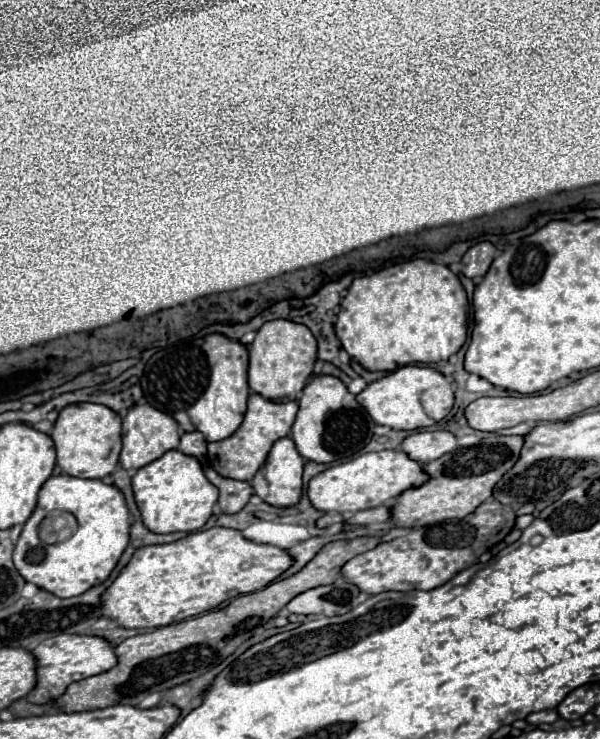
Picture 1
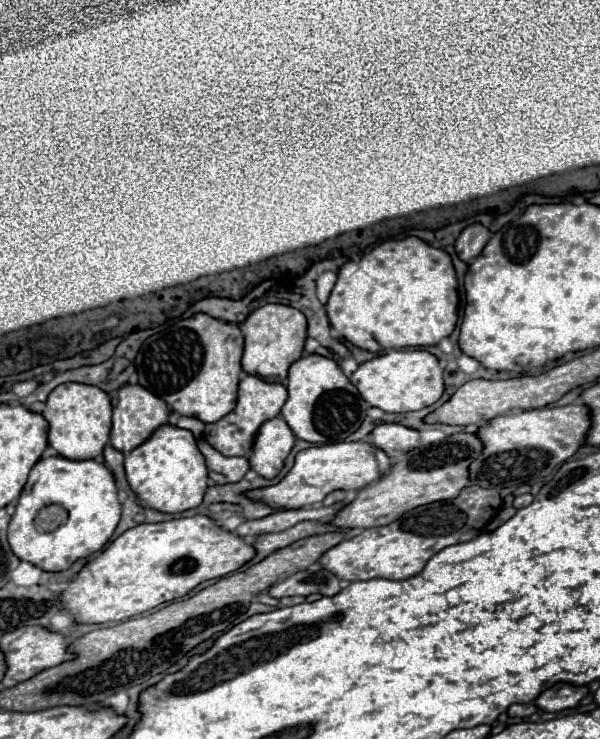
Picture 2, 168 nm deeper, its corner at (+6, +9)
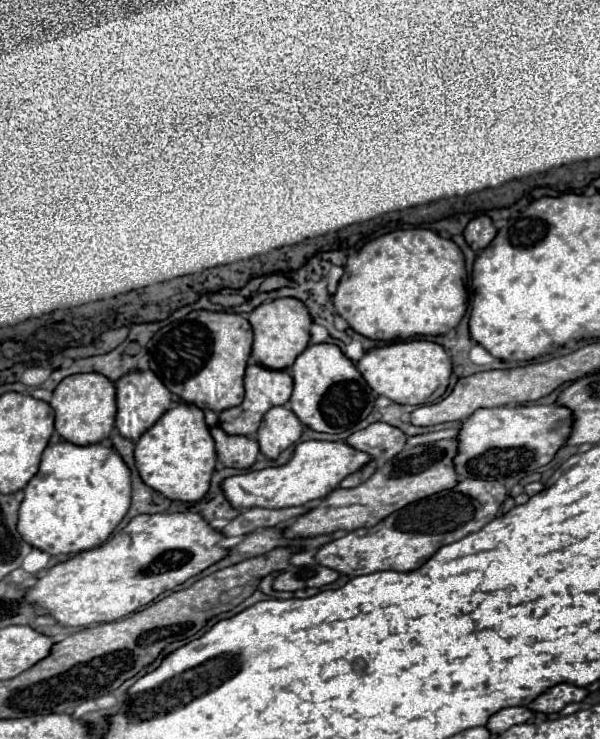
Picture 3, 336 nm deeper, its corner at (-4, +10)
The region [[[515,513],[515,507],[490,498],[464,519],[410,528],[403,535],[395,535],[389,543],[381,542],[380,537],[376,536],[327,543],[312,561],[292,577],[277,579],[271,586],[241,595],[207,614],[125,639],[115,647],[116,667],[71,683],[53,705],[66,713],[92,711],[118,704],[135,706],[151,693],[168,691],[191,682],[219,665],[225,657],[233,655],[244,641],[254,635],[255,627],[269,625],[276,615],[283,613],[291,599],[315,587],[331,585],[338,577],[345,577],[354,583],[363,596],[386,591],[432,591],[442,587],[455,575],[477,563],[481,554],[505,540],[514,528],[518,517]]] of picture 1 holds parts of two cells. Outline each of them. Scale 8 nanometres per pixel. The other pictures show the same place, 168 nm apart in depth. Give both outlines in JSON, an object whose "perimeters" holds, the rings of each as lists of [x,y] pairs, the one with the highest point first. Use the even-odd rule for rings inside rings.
{"perimeters":[[[[490,498],[464,519],[407,529],[403,535],[395,535],[395,539],[389,543],[382,542],[375,549],[357,555],[343,565],[342,577],[359,587],[363,596],[386,591],[432,591],[477,563],[481,554],[505,540],[514,528],[518,517],[515,513],[515,507]]],[[[364,536],[350,541],[337,540],[327,543],[312,561],[292,577],[277,579],[271,586],[255,593],[241,595],[214,611],[208,611],[207,614],[125,639],[115,647],[118,659],[116,667],[103,674],[71,683],[65,694],[53,705],[66,713],[92,711],[118,704],[135,706],[151,693],[168,691],[177,685],[191,682],[192,679],[213,669],[215,665],[219,665],[225,657],[233,655],[244,641],[254,635],[255,627],[261,624],[269,625],[276,615],[283,613],[284,607],[291,599],[302,595],[304,591],[335,583],[338,577],[342,577],[343,565],[357,555],[375,549],[382,543],[379,538]]]]}

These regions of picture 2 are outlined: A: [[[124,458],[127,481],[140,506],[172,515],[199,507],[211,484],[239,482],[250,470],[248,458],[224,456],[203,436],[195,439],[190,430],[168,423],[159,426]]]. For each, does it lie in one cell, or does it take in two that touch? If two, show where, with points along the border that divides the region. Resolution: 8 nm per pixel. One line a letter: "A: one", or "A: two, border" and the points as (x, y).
A: two, border (198, 439), (198, 450), (204, 457), (207, 475), (211, 483)

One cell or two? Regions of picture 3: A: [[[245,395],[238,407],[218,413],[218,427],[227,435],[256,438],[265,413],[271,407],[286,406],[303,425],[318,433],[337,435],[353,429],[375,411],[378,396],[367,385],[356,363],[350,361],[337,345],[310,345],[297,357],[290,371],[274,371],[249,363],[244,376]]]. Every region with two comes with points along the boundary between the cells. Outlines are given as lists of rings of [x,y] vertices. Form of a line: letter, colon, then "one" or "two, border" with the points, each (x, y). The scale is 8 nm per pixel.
A: two, border (290, 370), (293, 385), (286, 405)

